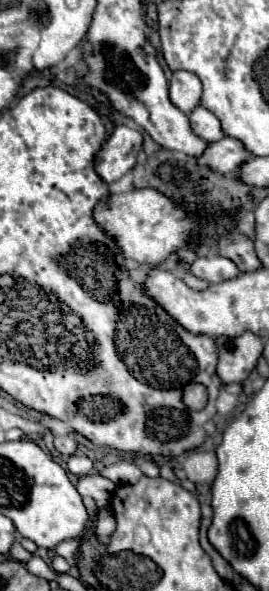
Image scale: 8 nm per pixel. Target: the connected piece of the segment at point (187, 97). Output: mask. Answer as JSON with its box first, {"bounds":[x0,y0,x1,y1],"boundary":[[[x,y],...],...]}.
{"bounds":[170,71,202,113],"boundary":[[[174,71],[170,79],[170,101],[184,113],[190,113],[196,105],[200,105],[202,83],[190,71]]]}

